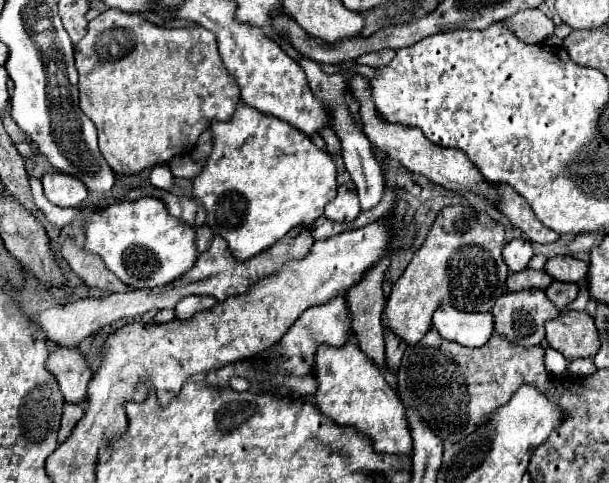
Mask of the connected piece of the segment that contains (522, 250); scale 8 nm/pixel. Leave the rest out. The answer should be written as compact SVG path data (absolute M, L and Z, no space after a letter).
M512 239L504 247L504 261L510 271L522 271L528 267L528 261L532 257L532 243L528 239Z

